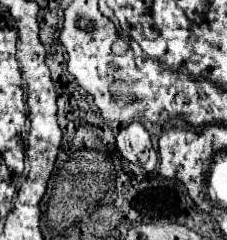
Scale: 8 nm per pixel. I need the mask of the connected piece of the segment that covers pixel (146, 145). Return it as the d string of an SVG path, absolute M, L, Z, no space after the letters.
M130 123L128 127L124 127L124 129L120 129L120 133L116 135L116 147L118 147L118 151L120 151L120 155L126 159L126 161L130 161L130 163L136 163L136 165L140 165L140 155L144 153L144 151L148 151L150 153L150 159L148 159L148 163L146 163L146 169L148 167L156 167L156 161L154 161L154 147L152 147L152 141L150 141L150 135L148 135L148 131L144 129L144 125L142 123Z

